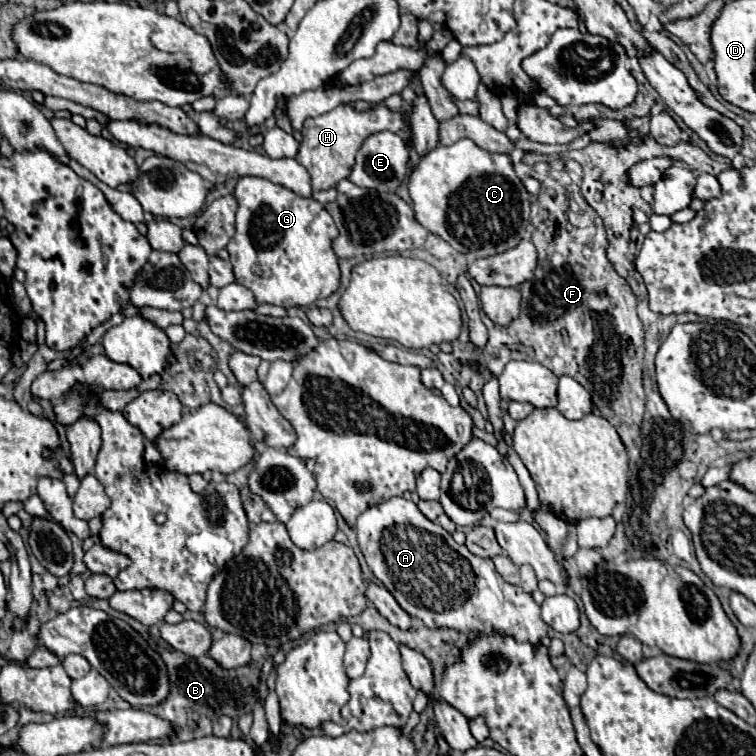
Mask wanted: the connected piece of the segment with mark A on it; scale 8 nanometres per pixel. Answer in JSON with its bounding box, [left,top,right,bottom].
[356,497,548,643]

